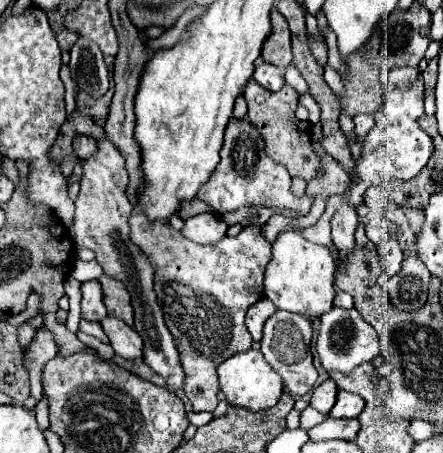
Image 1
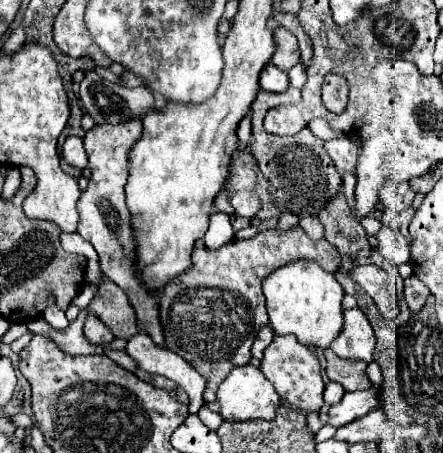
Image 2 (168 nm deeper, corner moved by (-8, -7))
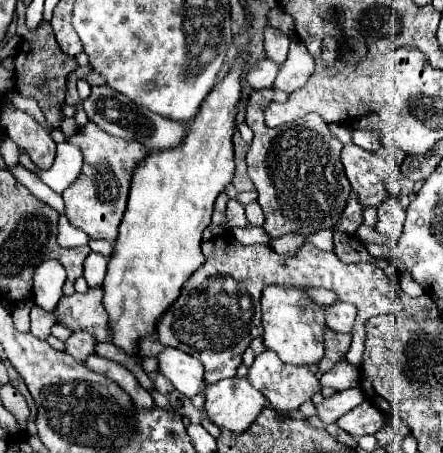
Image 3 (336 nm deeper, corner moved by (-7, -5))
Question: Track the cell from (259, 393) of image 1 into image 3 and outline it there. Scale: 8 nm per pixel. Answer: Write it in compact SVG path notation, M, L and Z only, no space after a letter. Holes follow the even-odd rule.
M233 376L207 386L205 410L213 424L233 432L247 430L261 414L267 398L245 376Z

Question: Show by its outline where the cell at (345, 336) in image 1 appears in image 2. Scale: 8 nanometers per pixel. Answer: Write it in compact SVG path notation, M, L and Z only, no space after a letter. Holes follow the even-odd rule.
M358 308L344 310L344 328L340 336L330 344L330 348L340 358L372 362L374 344L376 344L376 338L364 312Z

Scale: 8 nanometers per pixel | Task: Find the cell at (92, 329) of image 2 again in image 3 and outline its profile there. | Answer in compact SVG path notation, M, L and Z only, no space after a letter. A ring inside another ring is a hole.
M77 330L77 332L73 332L73 336L67 338L65 346L67 346L67 354L71 354L73 358L79 358L83 362L87 358L87 354L95 352L97 340L87 330Z

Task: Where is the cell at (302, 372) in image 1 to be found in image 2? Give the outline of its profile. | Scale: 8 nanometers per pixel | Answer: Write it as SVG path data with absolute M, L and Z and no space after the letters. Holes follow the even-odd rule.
M276 336L272 340L272 344L264 350L260 370L276 388L280 400L284 400L288 406L292 406L300 412L318 412L322 408L324 382L320 376L320 362L310 348L302 346L296 340L296 336Z

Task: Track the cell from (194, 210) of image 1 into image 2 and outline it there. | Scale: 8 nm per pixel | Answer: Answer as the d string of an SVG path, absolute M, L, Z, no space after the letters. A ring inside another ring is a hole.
M224 188L218 196L216 196L216 202L214 202L214 208L218 212L226 212L226 214L234 214L234 206L230 204L230 198L228 198L228 190Z

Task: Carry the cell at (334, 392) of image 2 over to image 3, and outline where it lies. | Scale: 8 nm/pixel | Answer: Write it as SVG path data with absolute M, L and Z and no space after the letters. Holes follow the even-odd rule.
M343 360L331 372L323 374L319 382L321 382L323 388L333 388L333 390L341 392L341 390L359 386L359 372L347 360Z

